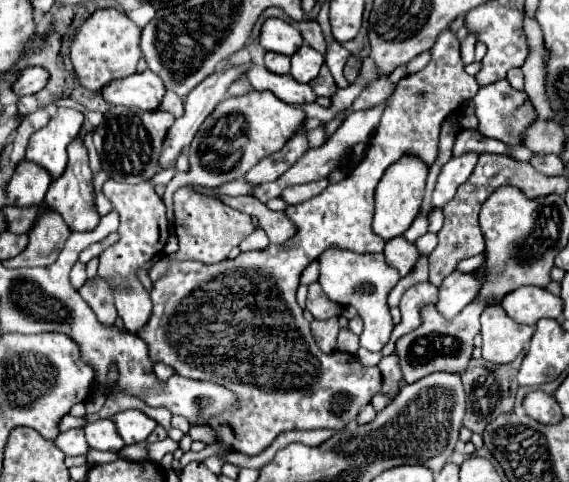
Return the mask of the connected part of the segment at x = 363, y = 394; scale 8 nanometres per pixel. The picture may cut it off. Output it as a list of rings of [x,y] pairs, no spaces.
[[[448,28],[444,30],[434,48],[430,50],[432,58],[422,72],[412,74],[410,78],[402,78],[386,102],[380,126],[374,134],[374,140],[368,144],[368,156],[352,170],[348,178],[338,184],[330,184],[322,194],[288,206],[286,214],[296,224],[296,248],[288,244],[276,246],[270,244],[262,252],[242,252],[234,260],[222,260],[218,264],[202,264],[194,260],[170,260],[166,274],[152,284],[150,300],[152,300],[152,316],[144,328],[136,334],[148,344],[150,360],[162,362],[170,366],[176,374],[184,378],[218,382],[234,392],[236,402],[230,410],[208,418],[208,426],[214,432],[216,444],[224,450],[240,452],[246,456],[256,456],[266,450],[272,440],[286,430],[316,430],[316,428],[332,428],[342,430],[352,420],[356,420],[362,406],[366,406],[372,396],[382,386],[380,370],[366,368],[354,354],[332,352],[324,354],[310,332],[310,324],[302,316],[302,308],[296,304],[296,288],[302,270],[318,260],[328,248],[342,248],[356,254],[374,254],[384,250],[384,242],[374,236],[370,230],[372,214],[374,214],[374,188],[380,182],[382,174],[388,166],[398,162],[398,158],[416,156],[428,168],[438,158],[438,136],[440,126],[446,118],[462,112],[462,102],[468,102],[478,92],[478,82],[474,76],[464,72],[464,64],[460,58],[460,44],[456,34]]]

